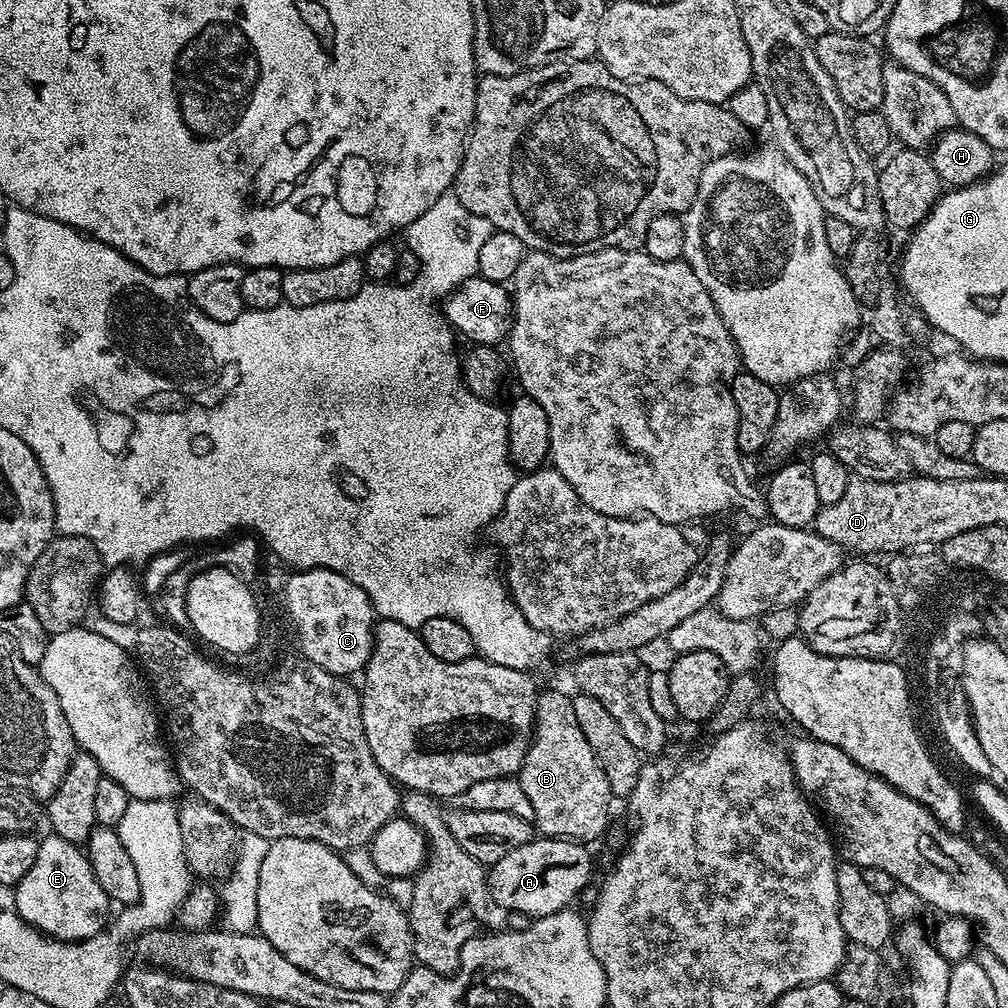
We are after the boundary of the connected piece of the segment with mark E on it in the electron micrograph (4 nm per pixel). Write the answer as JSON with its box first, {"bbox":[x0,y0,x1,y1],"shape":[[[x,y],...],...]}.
{"bbox":[14,834,110,940],"shape":[[[51,834],[45,836],[40,840],[34,866],[30,866],[26,878],[22,878],[22,882],[14,888],[14,911],[27,924],[55,940],[91,940],[105,931],[107,925],[104,923],[108,920],[110,901],[106,890],[98,886],[98,878],[94,878],[87,855],[77,845]]]}

